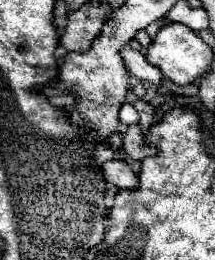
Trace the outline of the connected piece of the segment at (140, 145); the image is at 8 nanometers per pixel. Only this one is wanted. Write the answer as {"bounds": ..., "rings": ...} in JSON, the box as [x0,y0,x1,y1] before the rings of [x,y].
{"bounds":[124,124,158,162],"rings":[[[138,124],[128,126],[128,130],[124,132],[124,148],[126,148],[128,156],[132,160],[138,160],[138,162],[142,162],[148,156],[156,156],[158,154],[158,148],[144,140],[144,134],[142,134]]]}

